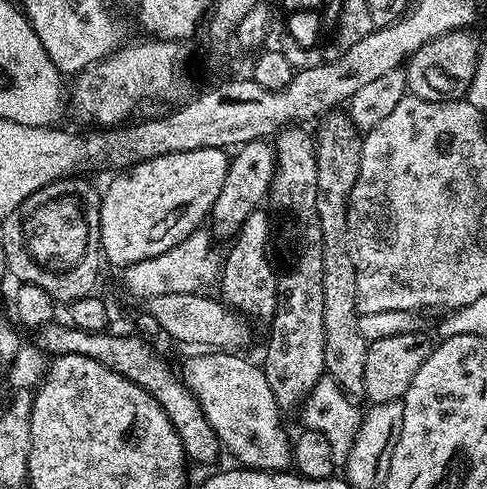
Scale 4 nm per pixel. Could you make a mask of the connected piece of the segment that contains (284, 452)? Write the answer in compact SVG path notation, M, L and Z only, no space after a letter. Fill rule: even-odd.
M209 350L206 356L193 356L185 365L180 365L179 375L185 385L195 394L203 414L221 440L224 451L234 456L238 465L252 468L259 472L284 472L293 463L291 436L285 433L285 424L281 421L283 409L267 382L264 367L244 360L241 354L233 350Z

